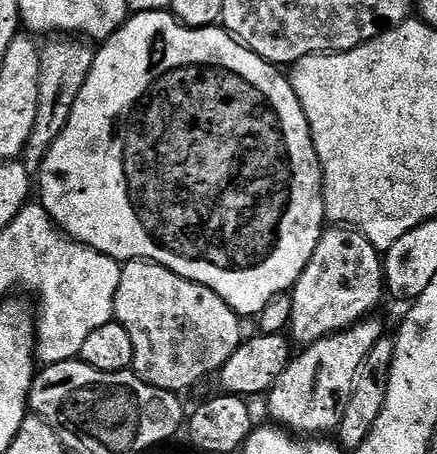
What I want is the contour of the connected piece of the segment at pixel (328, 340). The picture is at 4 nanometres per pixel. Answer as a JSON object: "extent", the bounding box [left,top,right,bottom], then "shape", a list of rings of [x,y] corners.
{"extent":[266,315,386,435],"shape":[[[369,315],[354,323],[349,329],[326,335],[314,344],[297,352],[292,361],[278,375],[278,383],[266,395],[268,413],[277,426],[296,435],[328,435],[339,430],[342,415],[346,415],[346,403],[350,403],[350,391],[354,378],[360,374],[366,355],[370,355],[374,343],[386,335],[379,316]]]}

